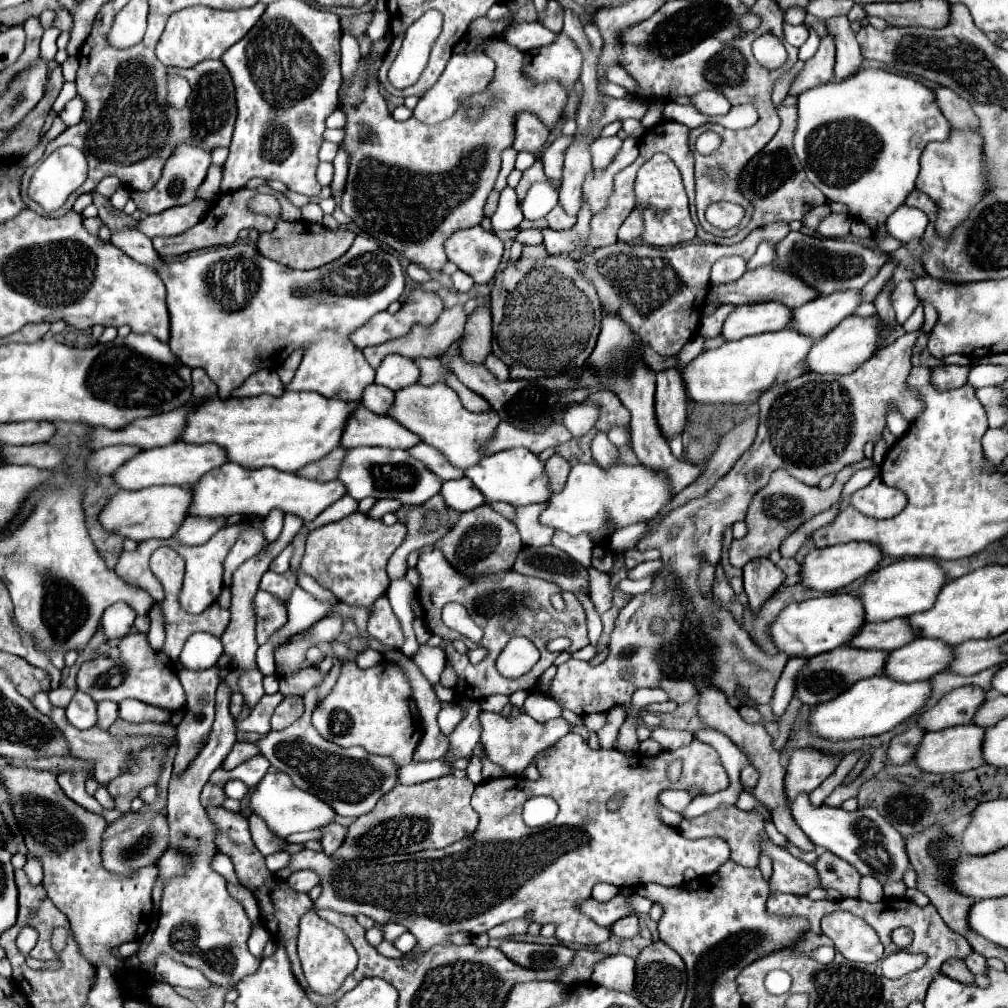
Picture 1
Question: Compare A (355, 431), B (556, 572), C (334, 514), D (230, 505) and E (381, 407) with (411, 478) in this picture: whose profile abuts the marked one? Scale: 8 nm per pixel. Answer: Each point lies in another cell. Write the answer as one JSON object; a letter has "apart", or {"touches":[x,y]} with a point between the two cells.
{"A":{"touches":[378,446]},"B":"apart","C":{"touches":[352,497]},"D":{"touches":[343,484]},"E":"apart"}

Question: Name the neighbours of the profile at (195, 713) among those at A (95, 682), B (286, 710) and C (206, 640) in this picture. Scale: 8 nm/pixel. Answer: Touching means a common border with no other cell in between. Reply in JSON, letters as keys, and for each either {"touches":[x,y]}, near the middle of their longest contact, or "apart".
{"A":{"touches":[181,685]},"B":"apart","C":{"touches":[194,668]}}

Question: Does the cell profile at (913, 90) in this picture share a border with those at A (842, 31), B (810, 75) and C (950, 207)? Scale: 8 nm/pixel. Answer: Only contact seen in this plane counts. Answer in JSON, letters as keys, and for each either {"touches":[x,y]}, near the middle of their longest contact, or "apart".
{"A":{"touches":[848,76]},"B":{"touches":[815,86]},"C":{"touches":[923,151]}}

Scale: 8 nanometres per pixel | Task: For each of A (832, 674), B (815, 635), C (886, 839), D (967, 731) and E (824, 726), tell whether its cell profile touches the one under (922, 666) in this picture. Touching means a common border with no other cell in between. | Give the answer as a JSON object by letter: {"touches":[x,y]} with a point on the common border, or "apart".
{"A":{"touches":[884,662]},"B":"apart","C":"apart","D":"apart","E":{"touches":[902,680]}}

